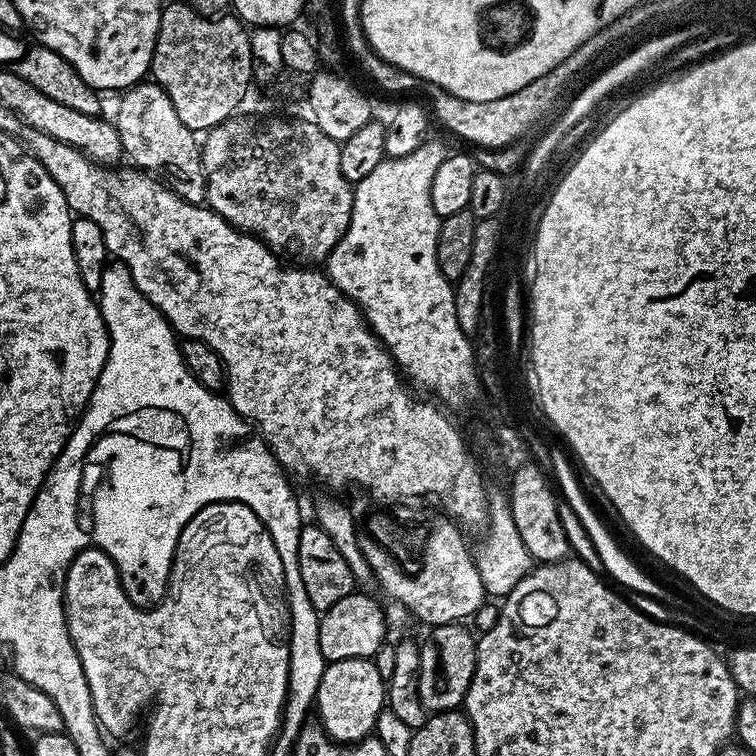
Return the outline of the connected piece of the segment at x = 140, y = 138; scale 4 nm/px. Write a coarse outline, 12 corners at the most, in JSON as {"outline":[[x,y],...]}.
{"outline":[[154,82],[123,89],[123,155],[203,205],[201,141]]}

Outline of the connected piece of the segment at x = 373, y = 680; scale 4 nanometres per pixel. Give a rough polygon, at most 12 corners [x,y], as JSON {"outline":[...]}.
{"outline":[[362,656],[315,681],[318,723],[345,746],[385,711],[386,676]]}

